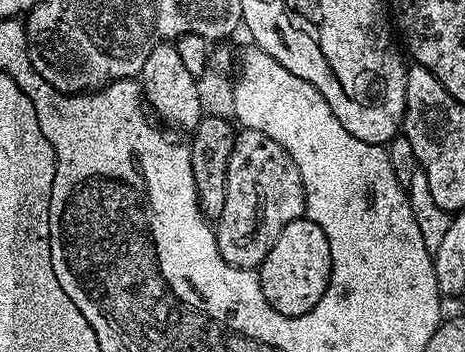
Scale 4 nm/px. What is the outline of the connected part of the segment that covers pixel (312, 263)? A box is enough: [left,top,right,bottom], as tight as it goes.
[258,218,332,315]

